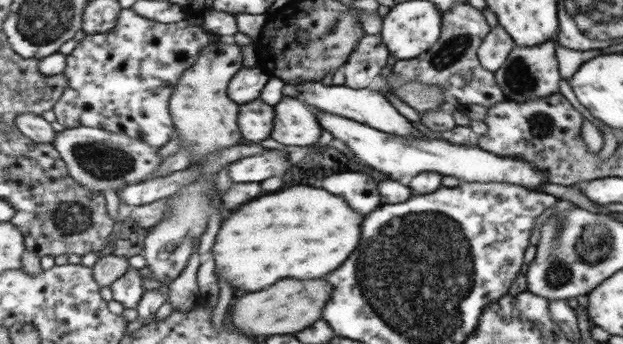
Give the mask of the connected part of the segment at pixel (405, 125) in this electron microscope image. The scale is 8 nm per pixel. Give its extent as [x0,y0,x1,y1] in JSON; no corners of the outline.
[296,82,425,138]

